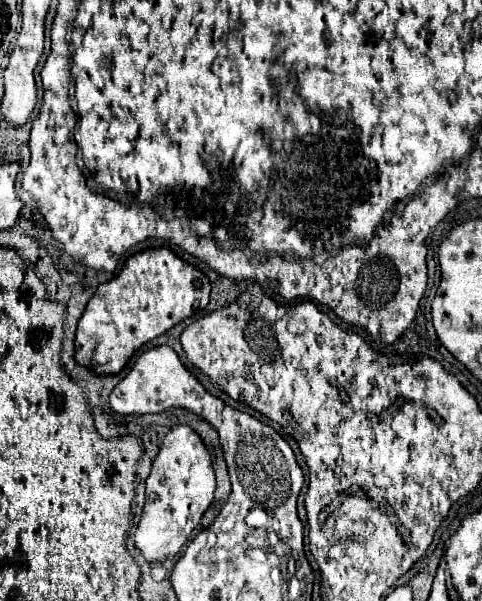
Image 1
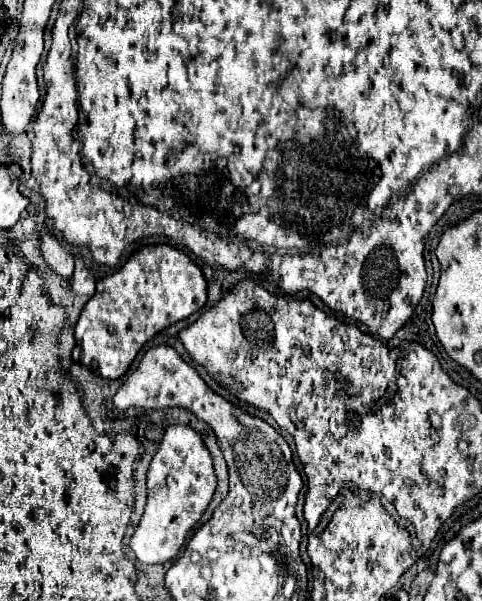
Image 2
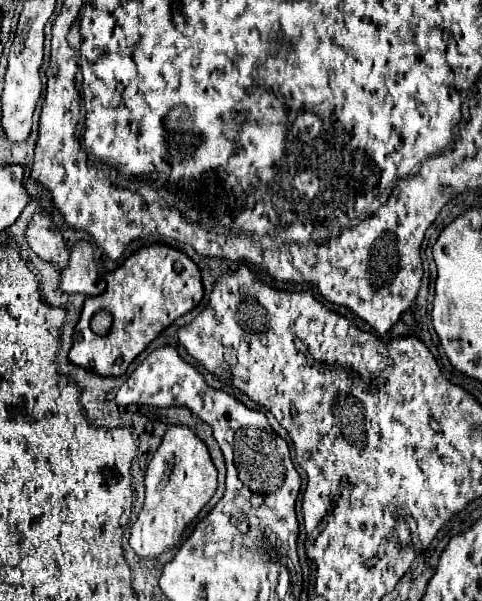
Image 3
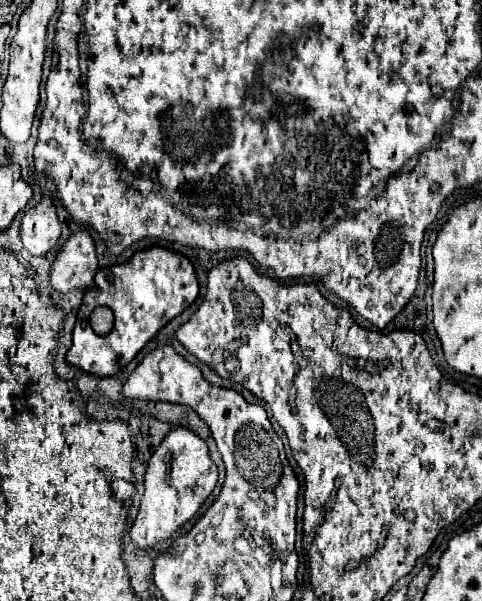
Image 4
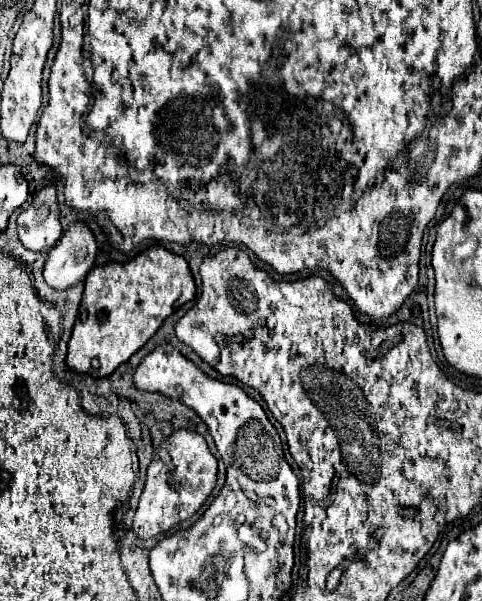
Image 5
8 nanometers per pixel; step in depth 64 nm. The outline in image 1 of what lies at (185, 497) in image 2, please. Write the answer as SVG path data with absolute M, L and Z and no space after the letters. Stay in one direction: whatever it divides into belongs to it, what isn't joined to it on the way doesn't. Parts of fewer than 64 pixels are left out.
M174 426L166 434L158 456L152 462L152 472L146 480L146 506L134 534L134 544L146 562L174 558L180 552L190 532L198 526L202 514L212 504L214 490L216 480L212 470L212 456L204 442L190 426Z

